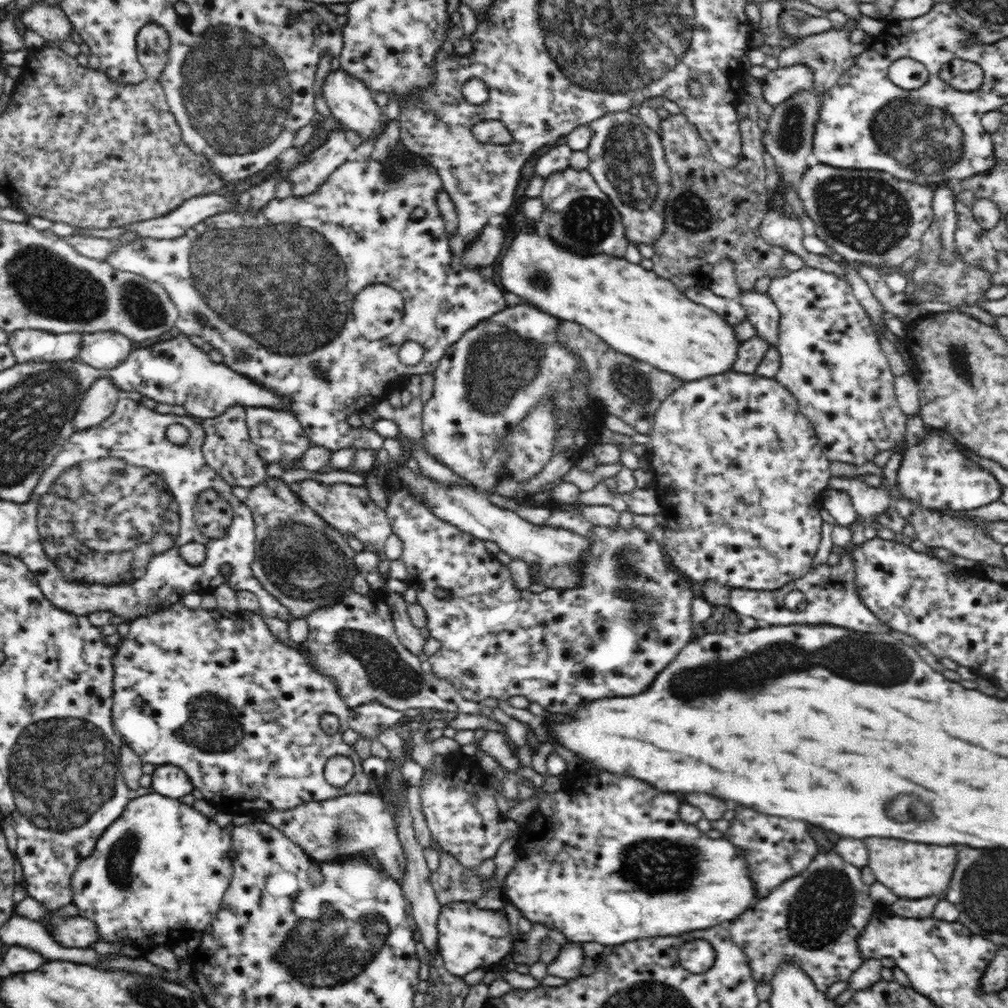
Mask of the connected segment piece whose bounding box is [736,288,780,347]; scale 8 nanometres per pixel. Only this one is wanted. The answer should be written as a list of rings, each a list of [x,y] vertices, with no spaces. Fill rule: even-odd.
[[[755,289],[741,291],[738,298],[739,303],[747,312],[747,319],[754,325],[756,336],[760,336],[776,347],[779,338],[780,311],[776,303],[766,293],[757,292]]]

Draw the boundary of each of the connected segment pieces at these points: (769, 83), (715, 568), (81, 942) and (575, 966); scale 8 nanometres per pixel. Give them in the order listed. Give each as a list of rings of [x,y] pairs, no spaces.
[[[792,65],[769,70],[762,83],[763,98],[773,107],[786,102],[798,90],[812,88],[815,84],[813,70],[806,65]]]
[[[732,370],[685,382],[678,390],[667,396],[658,410],[655,410],[654,424],[649,435],[652,444],[650,468],[654,474],[654,489],[663,514],[668,520],[664,527],[662,547],[672,568],[682,573],[694,585],[702,585],[706,580],[715,580],[718,584],[726,584],[731,589],[744,587],[750,590],[778,590],[808,574],[822,540],[820,531],[824,520],[820,510],[823,505],[817,496],[823,496],[823,492],[828,488],[828,481],[832,479],[829,469],[831,461],[822,452],[823,445],[810,421],[800,412],[795,396],[785,386],[775,378],[764,377],[758,373],[737,373]]]
[[[51,911],[46,925],[55,942],[64,948],[86,948],[100,941],[97,926],[78,915],[67,917],[61,912]]]
[[[569,941],[560,947],[558,957],[547,964],[547,974],[563,979],[574,979],[582,976],[582,964],[587,956],[581,943]]]

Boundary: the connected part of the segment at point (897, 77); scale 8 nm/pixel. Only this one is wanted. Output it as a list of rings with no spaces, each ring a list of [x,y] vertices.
[[[898,58],[888,68],[888,79],[904,90],[916,90],[928,81],[928,70],[914,58]]]

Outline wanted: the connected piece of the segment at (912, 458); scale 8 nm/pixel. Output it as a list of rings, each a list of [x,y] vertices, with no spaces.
[[[928,429],[920,442],[902,454],[896,485],[899,492],[920,506],[936,511],[974,510],[1000,500],[1002,485],[992,473],[968,457],[962,446],[948,431]]]

